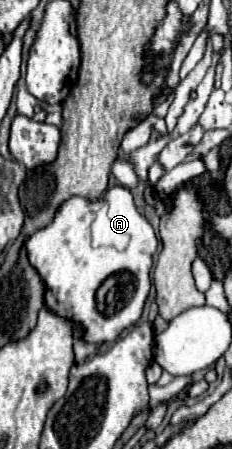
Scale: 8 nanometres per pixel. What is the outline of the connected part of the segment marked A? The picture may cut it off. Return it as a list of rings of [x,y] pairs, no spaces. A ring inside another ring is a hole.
[[[109,188],[97,202],[69,198],[55,220],[29,236],[25,246],[47,286],[45,304],[59,316],[79,322],[85,330],[85,342],[115,342],[125,328],[141,318],[159,240],[153,226],[137,212],[127,188]]]

